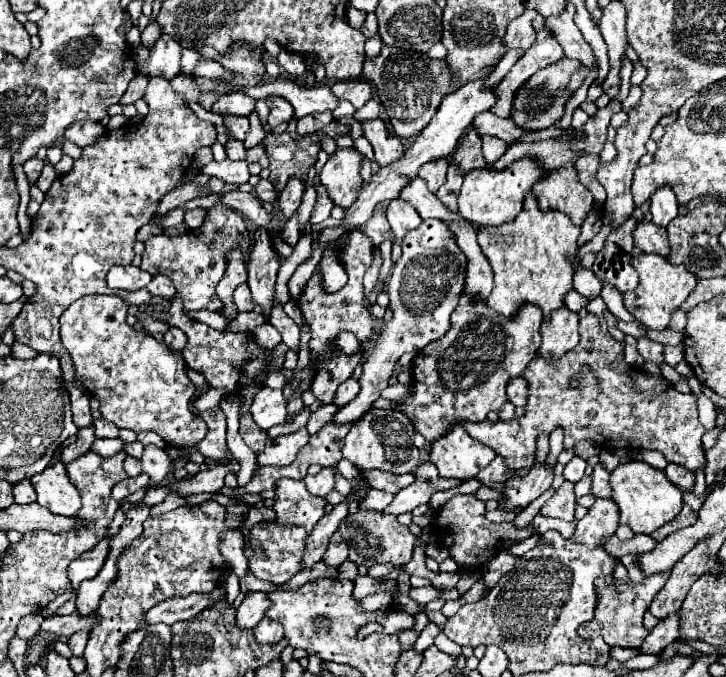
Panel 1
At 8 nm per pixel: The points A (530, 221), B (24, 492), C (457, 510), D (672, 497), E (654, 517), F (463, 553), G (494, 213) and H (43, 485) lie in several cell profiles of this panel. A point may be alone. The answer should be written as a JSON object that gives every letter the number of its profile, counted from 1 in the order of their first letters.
{"A":1,"B":2,"C":3,"D":4,"E":4,"F":3,"G":5,"H":6}

